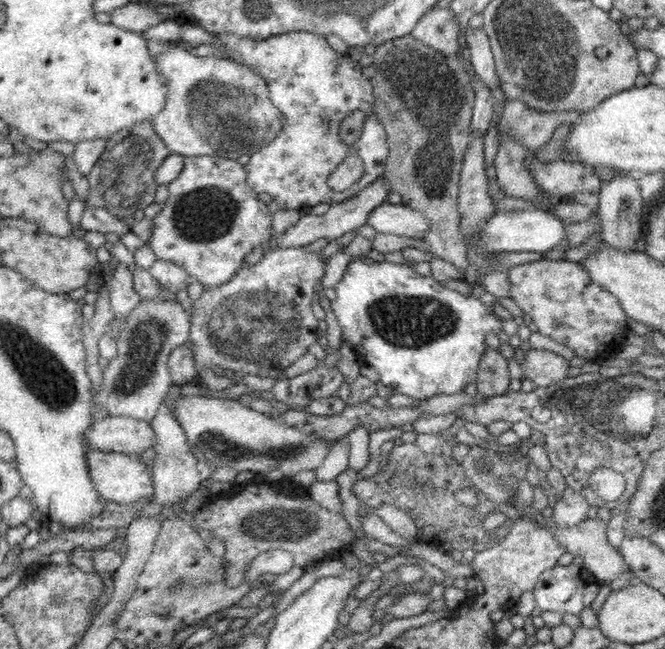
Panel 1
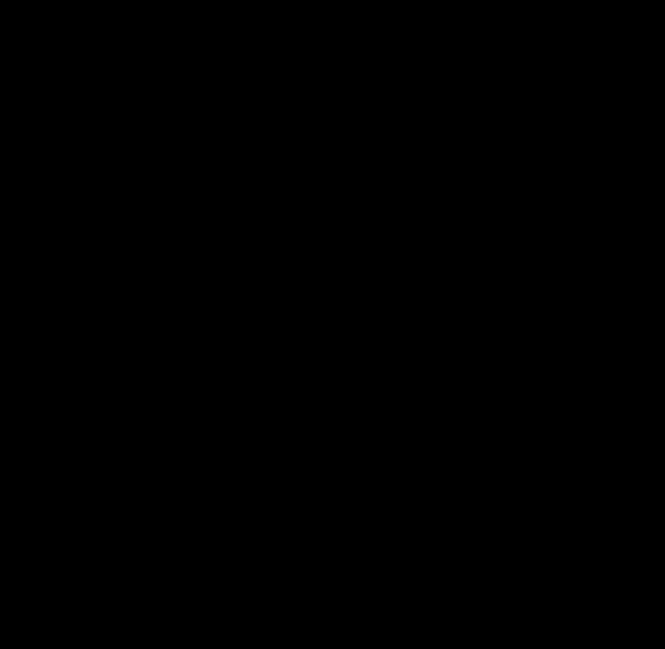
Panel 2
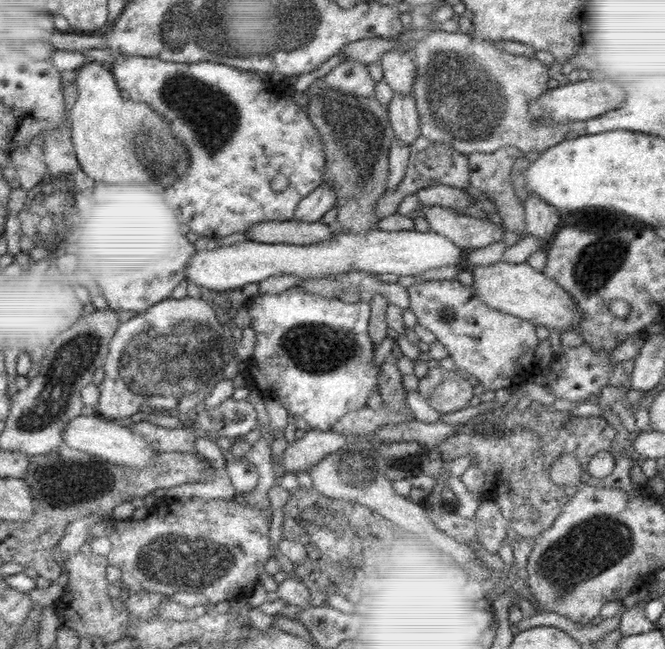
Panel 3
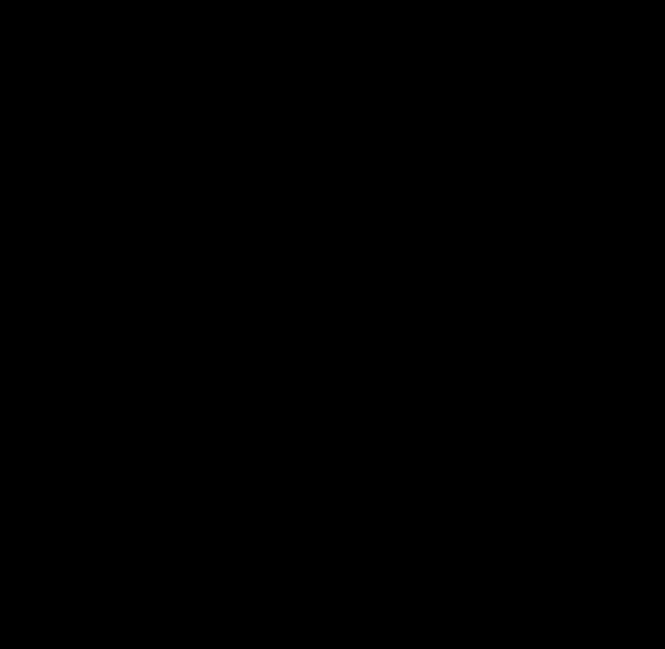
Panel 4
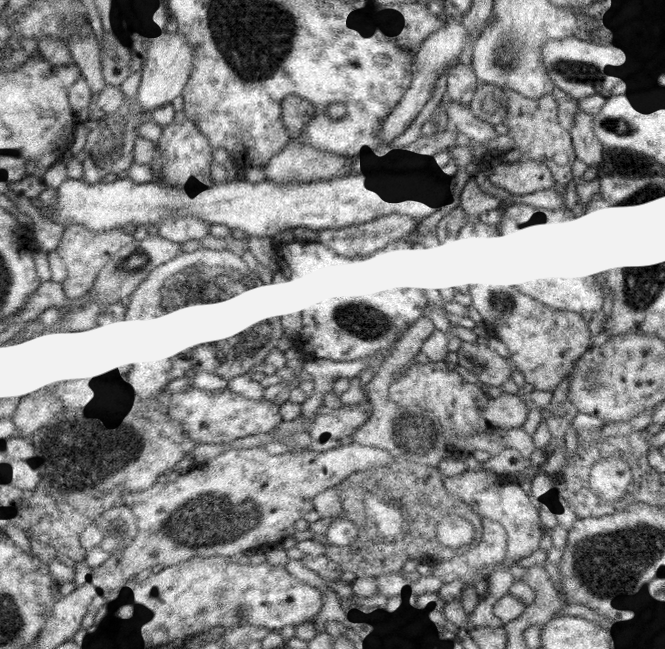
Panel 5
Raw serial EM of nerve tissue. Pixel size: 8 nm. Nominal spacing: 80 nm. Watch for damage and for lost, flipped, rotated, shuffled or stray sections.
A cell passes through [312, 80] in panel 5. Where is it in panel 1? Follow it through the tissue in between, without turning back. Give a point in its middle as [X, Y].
[316, 88]

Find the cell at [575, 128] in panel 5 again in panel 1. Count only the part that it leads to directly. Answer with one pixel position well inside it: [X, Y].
[620, 212]

